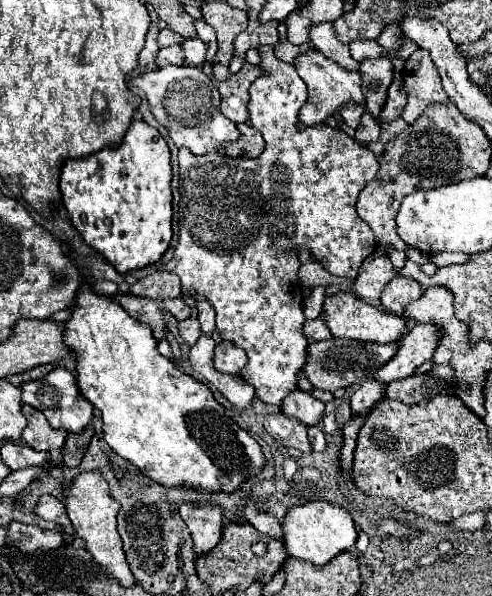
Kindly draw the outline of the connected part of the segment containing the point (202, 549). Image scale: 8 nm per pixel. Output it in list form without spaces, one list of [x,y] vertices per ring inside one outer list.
[[[183,503],[179,507],[179,515],[191,531],[195,555],[203,555],[217,545],[223,529],[221,507],[213,503]]]

